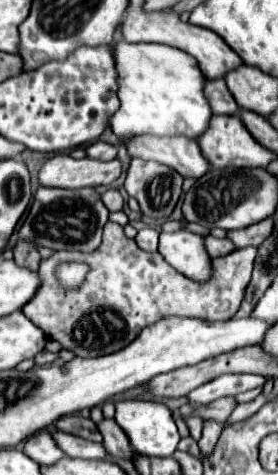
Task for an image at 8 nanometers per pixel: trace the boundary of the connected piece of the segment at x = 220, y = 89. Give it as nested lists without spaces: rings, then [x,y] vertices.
[[[206,79],[204,83],[204,95],[210,103],[212,113],[218,115],[234,115],[238,113],[238,103],[234,101],[234,97],[230,95],[224,79]]]

